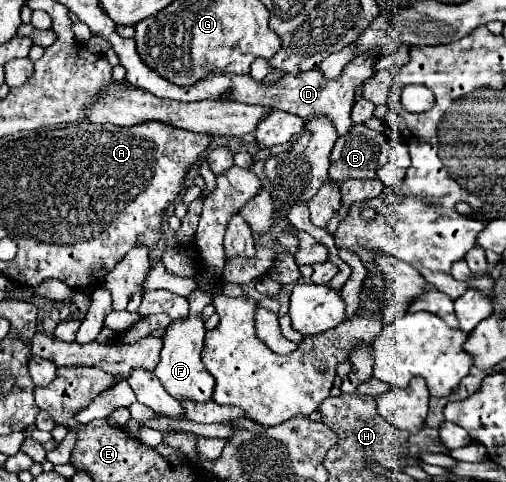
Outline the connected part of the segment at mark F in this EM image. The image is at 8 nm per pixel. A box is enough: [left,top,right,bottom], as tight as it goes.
[154,291,214,401]

